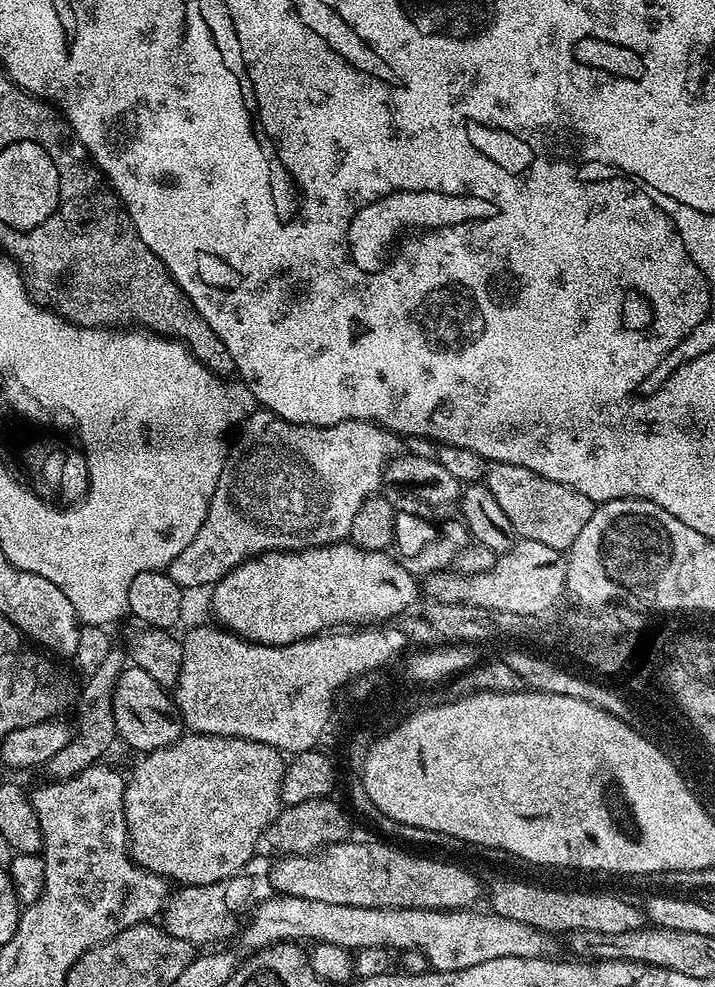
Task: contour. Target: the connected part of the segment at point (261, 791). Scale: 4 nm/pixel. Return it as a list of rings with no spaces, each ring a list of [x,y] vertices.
[[[185,734],[170,746],[147,753],[127,777],[124,813],[128,826],[128,853],[132,861],[180,886],[206,886],[243,873],[261,847],[268,823],[281,810],[285,757],[262,742]]]

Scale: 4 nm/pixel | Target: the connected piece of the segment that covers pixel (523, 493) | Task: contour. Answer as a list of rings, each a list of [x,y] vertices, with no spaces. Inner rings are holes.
[[[489,463],[486,483],[498,506],[502,506],[502,514],[510,518],[510,526],[514,526],[519,539],[542,542],[542,546],[550,546],[562,553],[567,553],[568,547],[574,538],[578,538],[582,526],[590,522],[596,509],[596,504],[586,498],[586,494],[574,490],[569,484],[542,478],[542,474],[526,470],[526,466]]]

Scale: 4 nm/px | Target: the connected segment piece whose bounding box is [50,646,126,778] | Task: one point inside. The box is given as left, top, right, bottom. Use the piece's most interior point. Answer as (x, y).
(97, 731)

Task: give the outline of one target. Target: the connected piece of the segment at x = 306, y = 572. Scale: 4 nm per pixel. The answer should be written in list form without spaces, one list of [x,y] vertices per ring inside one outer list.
[[[351,542],[298,552],[263,552],[230,570],[211,592],[217,625],[255,644],[274,646],[306,640],[325,630],[388,622],[384,620],[400,616],[422,596],[417,577],[395,555],[362,550]]]

